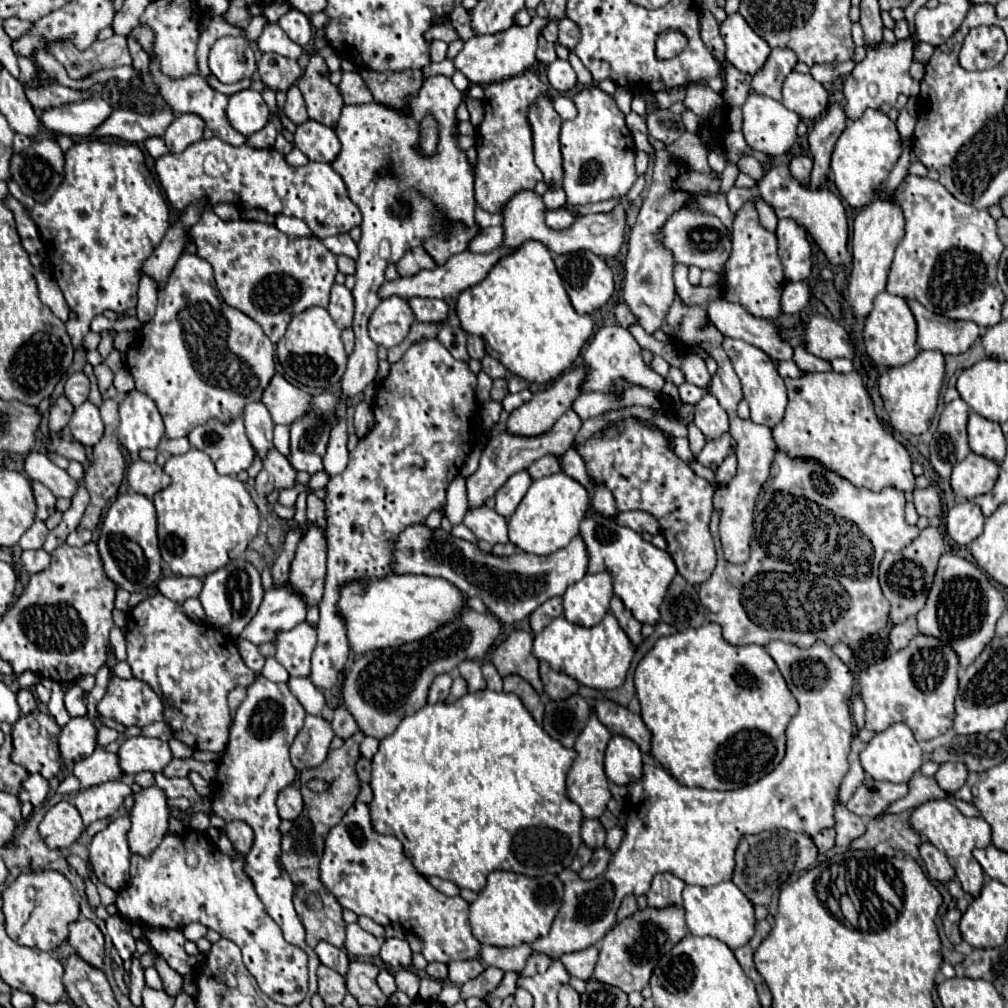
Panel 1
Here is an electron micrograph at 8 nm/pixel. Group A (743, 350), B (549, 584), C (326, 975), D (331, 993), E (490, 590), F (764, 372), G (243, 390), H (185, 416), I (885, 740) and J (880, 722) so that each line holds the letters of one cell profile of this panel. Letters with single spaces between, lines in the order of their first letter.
A F
B E
C D
G H
I
J

